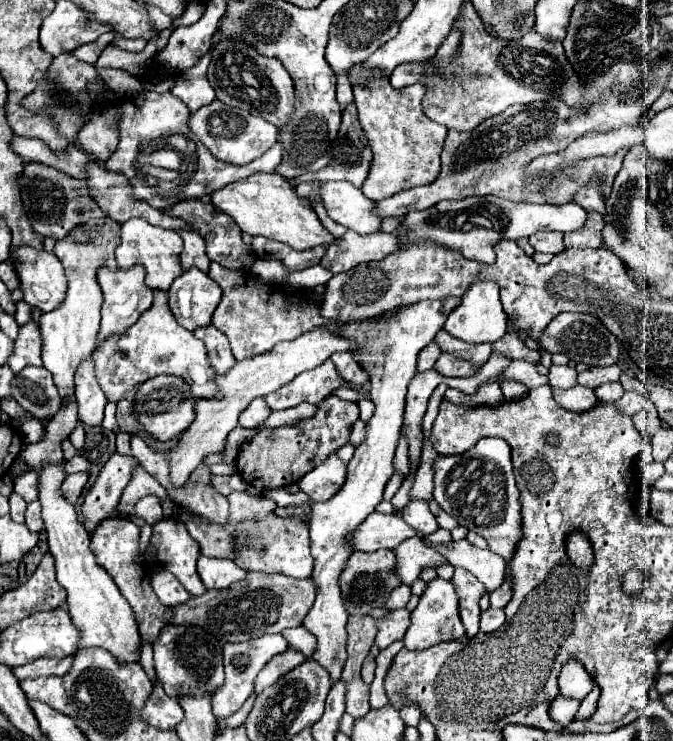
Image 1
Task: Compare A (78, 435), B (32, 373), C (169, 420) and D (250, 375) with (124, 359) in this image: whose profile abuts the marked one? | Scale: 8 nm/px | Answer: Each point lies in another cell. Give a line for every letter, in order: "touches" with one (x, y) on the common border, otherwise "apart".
A: apart
B: apart
C: touches (174, 376)
D: touches (218, 388)

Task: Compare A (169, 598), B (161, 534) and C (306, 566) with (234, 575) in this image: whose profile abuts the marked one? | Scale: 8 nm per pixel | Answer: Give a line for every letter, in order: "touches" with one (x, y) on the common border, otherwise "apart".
A: apart
B: touches (198, 573)
C: touches (239, 565)

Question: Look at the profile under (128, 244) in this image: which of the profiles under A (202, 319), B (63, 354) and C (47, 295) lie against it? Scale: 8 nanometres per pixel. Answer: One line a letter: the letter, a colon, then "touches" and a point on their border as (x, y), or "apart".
A: touches (174, 279)
B: touches (117, 246)
C: apart

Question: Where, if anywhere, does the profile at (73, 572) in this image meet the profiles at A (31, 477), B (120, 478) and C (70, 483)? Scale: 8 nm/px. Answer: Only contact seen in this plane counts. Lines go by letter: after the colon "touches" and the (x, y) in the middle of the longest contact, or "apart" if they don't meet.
A: touches (38, 486)
B: touches (85, 528)
C: touches (61, 492)

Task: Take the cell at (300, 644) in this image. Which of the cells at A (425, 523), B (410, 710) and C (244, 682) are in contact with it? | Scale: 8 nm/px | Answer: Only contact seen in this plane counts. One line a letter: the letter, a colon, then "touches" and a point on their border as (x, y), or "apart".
A: apart
B: apart
C: touches (285, 639)

